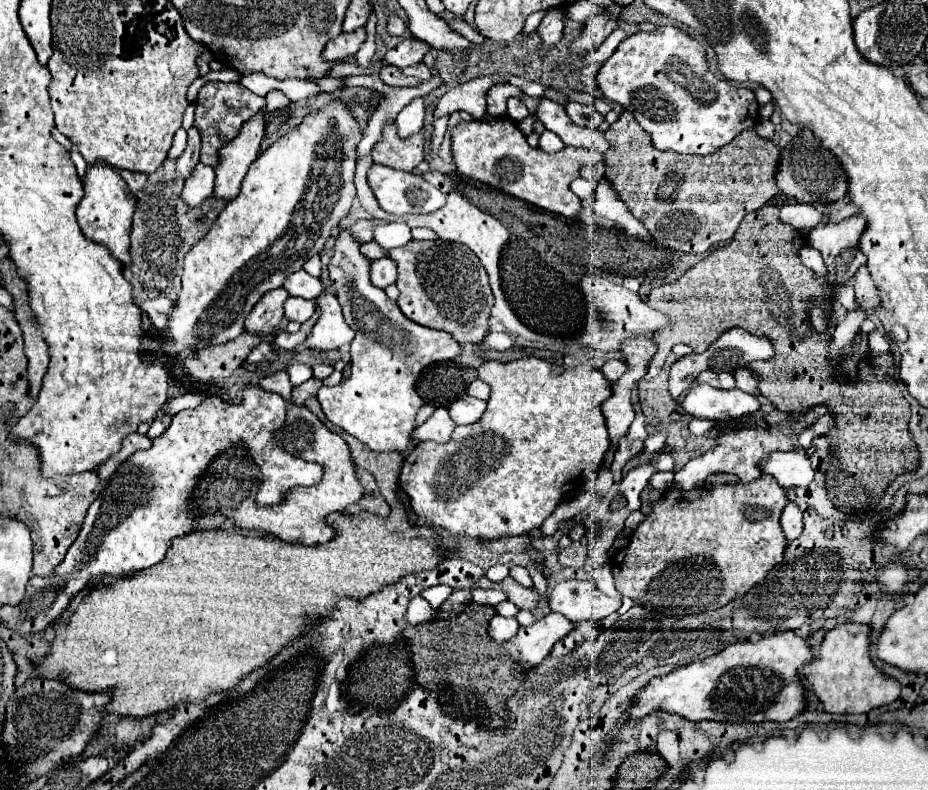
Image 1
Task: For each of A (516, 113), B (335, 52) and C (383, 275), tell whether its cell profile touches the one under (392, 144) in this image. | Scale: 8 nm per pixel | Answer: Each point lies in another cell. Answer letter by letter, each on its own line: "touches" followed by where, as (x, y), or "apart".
A: apart
B: apart
C: apart

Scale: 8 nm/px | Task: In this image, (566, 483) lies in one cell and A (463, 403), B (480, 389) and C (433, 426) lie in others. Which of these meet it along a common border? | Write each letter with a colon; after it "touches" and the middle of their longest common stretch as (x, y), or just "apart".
A: touches (478, 419)
B: touches (487, 385)
C: touches (436, 441)

